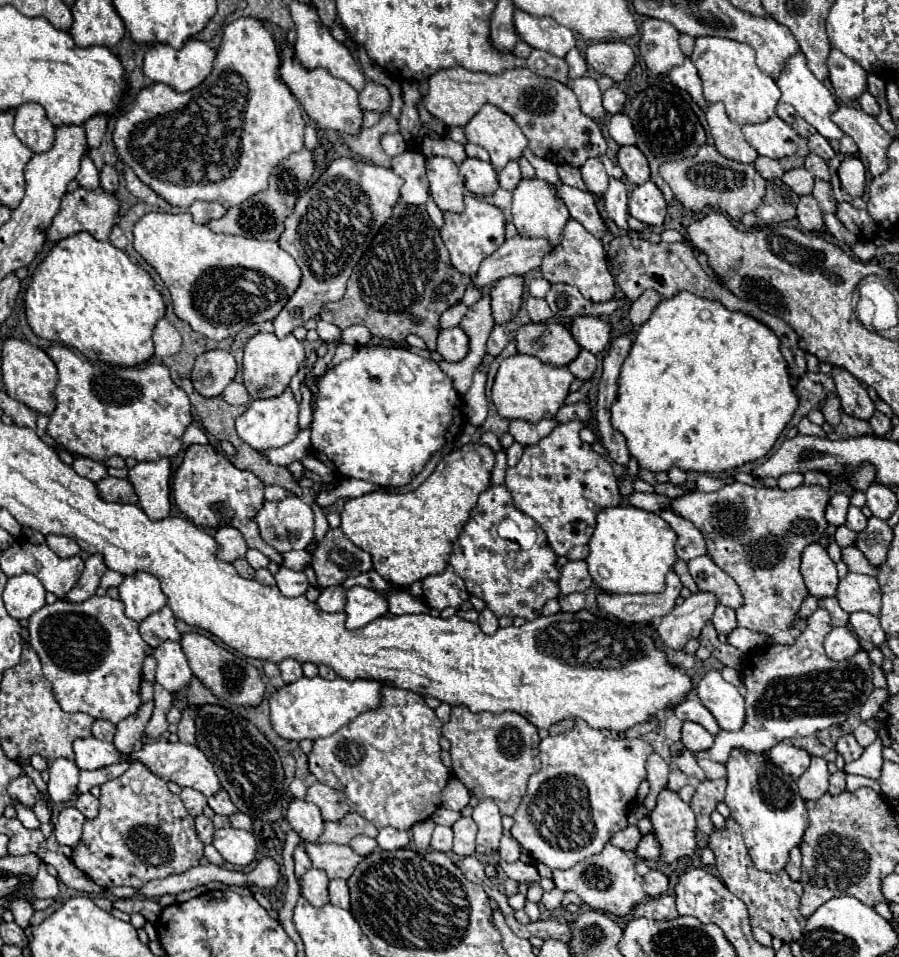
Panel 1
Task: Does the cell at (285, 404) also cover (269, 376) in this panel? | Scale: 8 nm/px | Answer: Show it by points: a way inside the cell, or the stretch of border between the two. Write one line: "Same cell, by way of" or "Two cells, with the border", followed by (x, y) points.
Two cells, with the border (251, 400), (279, 397), (289, 387)

